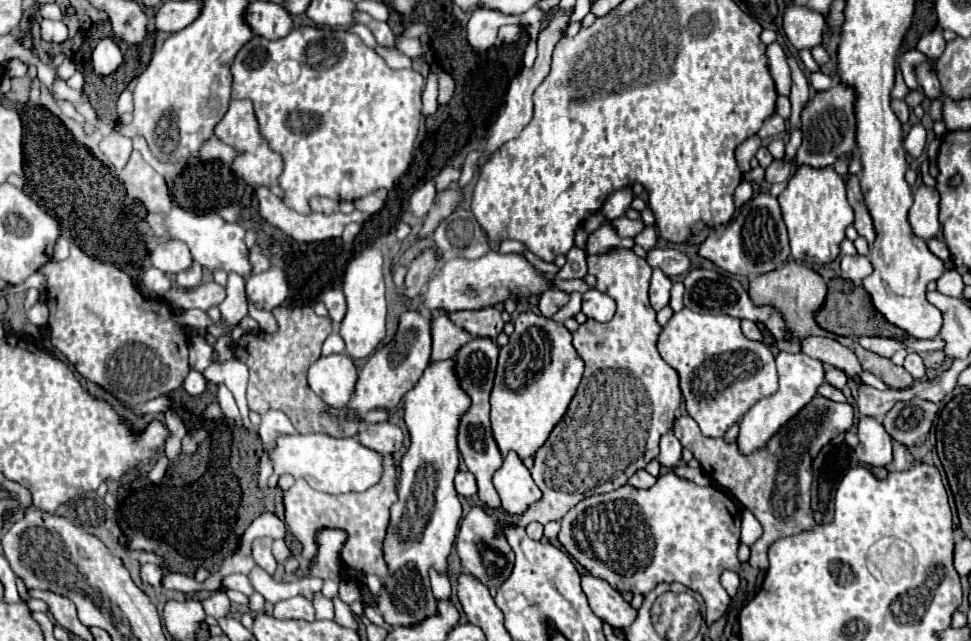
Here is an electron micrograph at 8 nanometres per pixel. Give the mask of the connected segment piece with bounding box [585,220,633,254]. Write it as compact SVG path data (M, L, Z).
M605 220L595 232L589 234L587 238L587 254L601 254L607 252L609 248L631 248L633 238L621 238L615 230L615 226Z

